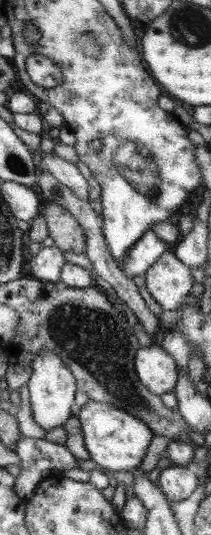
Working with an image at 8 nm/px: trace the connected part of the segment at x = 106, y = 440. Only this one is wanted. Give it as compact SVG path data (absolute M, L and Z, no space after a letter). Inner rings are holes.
M90 399L84 408L79 409L84 445L90 459L108 471L132 471L141 465L147 447L154 436L148 426L134 417L110 404Z

